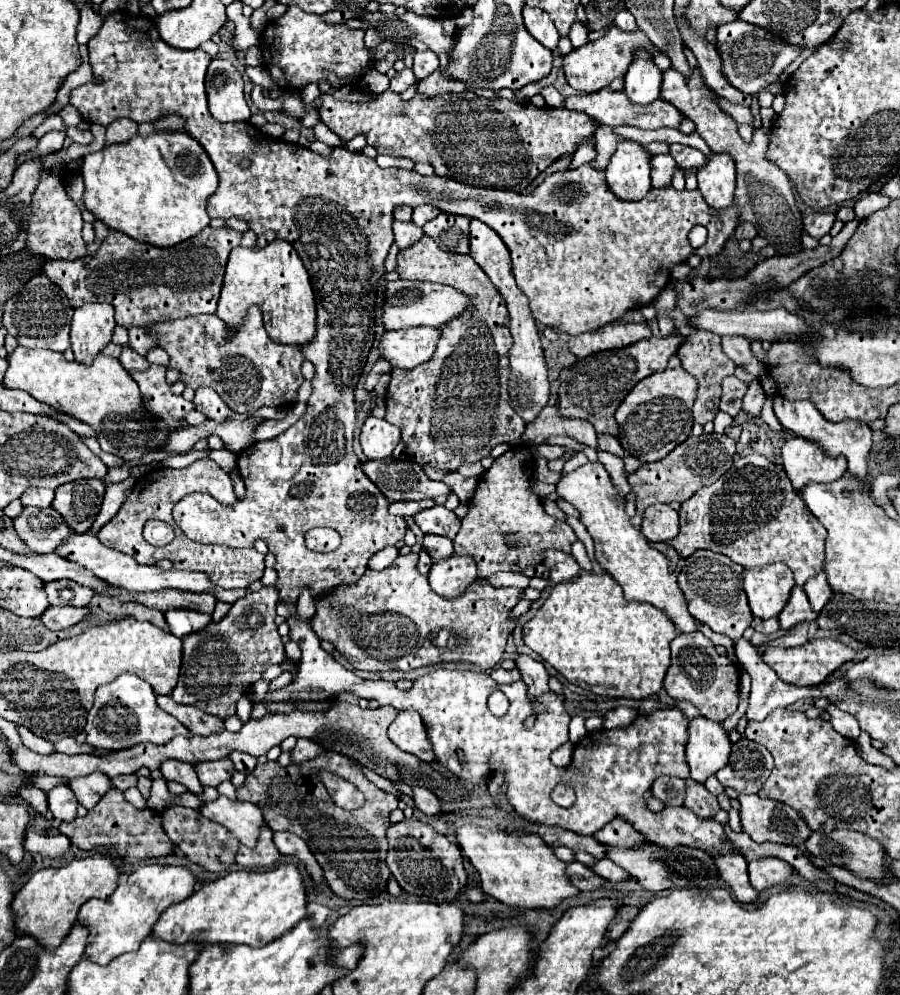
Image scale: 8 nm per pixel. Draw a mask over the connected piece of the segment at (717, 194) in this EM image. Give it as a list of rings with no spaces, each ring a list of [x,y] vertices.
[[[714,153],[712,159],[698,169],[698,189],[710,207],[728,207],[734,199],[734,187],[736,165],[730,153]]]

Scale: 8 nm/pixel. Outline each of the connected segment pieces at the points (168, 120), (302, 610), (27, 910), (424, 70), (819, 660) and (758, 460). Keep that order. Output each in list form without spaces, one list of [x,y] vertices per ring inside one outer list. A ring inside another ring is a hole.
[[[168,115],[156,121],[156,129],[168,129],[168,131],[182,131],[184,129],[184,119],[178,115]]]
[[[302,589],[302,597],[298,597],[296,607],[298,607],[298,615],[304,621],[310,621],[310,617],[314,615],[314,603],[312,603],[312,597],[310,597],[310,589]]]
[[[92,855],[86,859],[70,859],[62,867],[46,867],[36,871],[30,881],[14,895],[12,911],[16,915],[16,933],[34,935],[42,945],[54,949],[66,939],[80,905],[86,899],[106,899],[118,885],[118,867],[110,855]]]
[[[418,51],[418,53],[414,53],[412,71],[414,71],[418,81],[428,77],[436,69],[438,69],[438,55],[434,55],[434,51]]]
[[[812,639],[800,647],[766,647],[766,653],[762,655],[764,663],[770,665],[776,675],[790,685],[804,685],[804,687],[812,687],[812,685],[820,685],[832,671],[836,671],[842,663],[852,661],[856,655],[854,649],[846,647],[844,643],[836,641],[836,639]]]
[[[746,455],[718,481],[698,489],[680,507],[680,533],[670,545],[680,557],[690,557],[696,549],[710,549],[728,555],[744,569],[784,563],[794,571],[796,585],[804,585],[822,571],[826,529],[806,511],[802,497],[794,491],[784,469],[764,455]]]

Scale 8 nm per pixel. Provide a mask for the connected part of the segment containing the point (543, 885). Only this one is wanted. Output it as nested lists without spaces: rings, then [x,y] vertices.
[[[462,825],[456,829],[456,839],[464,855],[480,873],[484,893],[496,897],[504,905],[548,909],[556,907],[562,899],[578,893],[578,889],[570,881],[566,881],[566,863],[556,859],[552,847],[548,847],[536,833],[508,835],[502,829]]]

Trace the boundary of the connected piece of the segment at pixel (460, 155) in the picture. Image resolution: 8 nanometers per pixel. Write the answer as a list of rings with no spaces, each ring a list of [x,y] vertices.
[[[384,91],[376,95],[376,99],[352,103],[352,101],[336,101],[328,93],[320,93],[318,97],[320,119],[334,131],[342,141],[350,141],[356,135],[364,135],[368,145],[372,145],[378,153],[392,157],[408,157],[414,163],[430,163],[436,169],[436,175],[450,177],[454,181],[488,187],[488,189],[510,189],[520,193],[528,187],[538,173],[542,173],[552,161],[556,161],[564,153],[574,153],[580,143],[594,145],[594,121],[586,113],[554,109],[554,107],[536,107],[530,101],[514,103],[508,99],[484,99],[476,93],[442,93],[436,97],[426,97],[422,93],[416,99],[402,101],[394,91]]]

